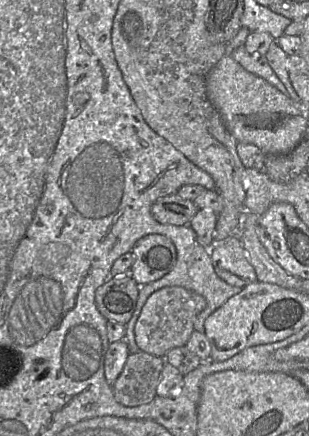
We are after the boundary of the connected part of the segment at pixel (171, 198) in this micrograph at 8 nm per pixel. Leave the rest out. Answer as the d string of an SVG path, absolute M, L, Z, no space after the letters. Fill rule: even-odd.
M176 193L158 199L152 206L152 216L161 224L180 226L190 224L198 210L193 201L185 200Z

